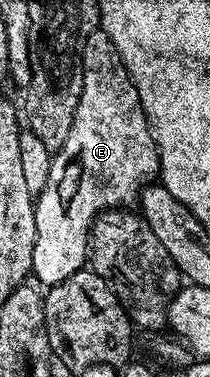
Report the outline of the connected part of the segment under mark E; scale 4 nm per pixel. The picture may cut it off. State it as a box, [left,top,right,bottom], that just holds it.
[31,31,159,287]

